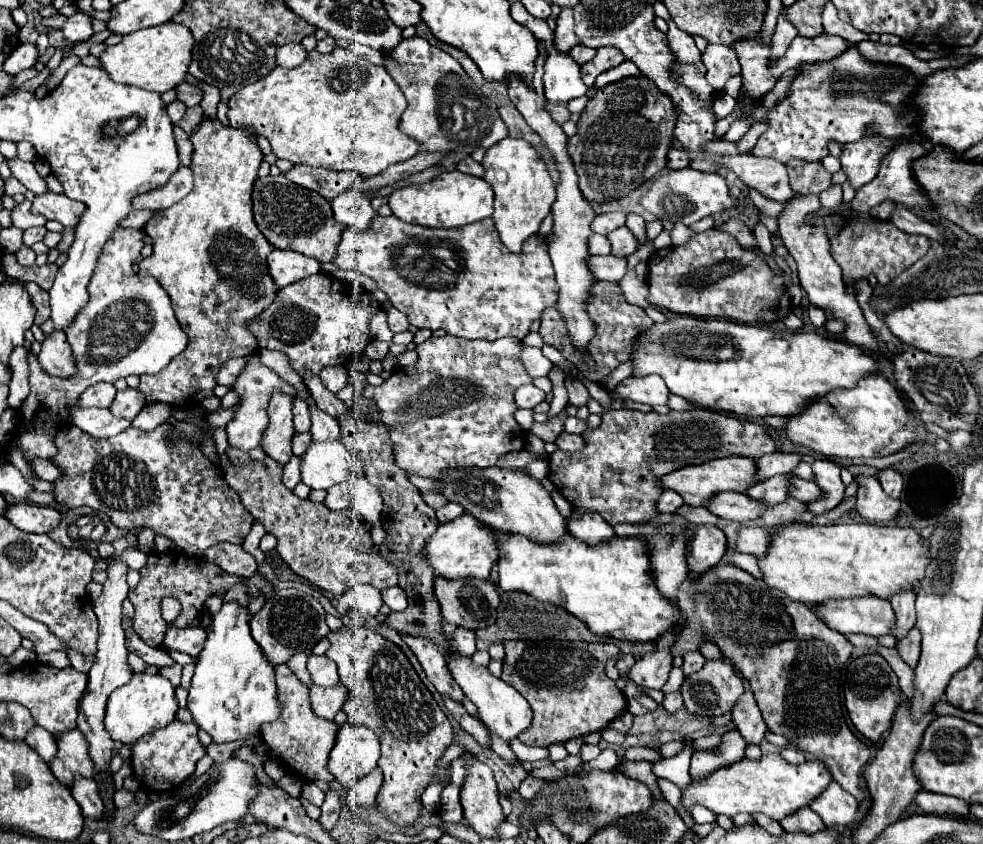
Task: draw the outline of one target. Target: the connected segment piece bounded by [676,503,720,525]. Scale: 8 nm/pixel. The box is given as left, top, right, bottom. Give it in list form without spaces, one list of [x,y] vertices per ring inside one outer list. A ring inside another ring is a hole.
[[[684,503],[680,508],[677,509],[676,513],[683,516],[687,521],[695,524],[713,524],[717,525],[720,520],[719,517],[713,515],[704,507],[692,507]]]

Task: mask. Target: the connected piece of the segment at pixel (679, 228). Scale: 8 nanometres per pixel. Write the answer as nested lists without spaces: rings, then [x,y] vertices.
[[[675,223],[673,231],[671,231],[671,241],[673,245],[683,245],[683,243],[687,243],[693,235],[695,235],[693,229],[685,227],[683,223]]]

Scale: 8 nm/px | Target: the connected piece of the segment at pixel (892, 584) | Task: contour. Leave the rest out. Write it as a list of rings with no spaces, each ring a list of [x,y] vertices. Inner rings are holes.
[[[785,523],[765,557],[759,559],[759,567],[769,587],[783,591],[799,603],[821,605],[829,599],[863,595],[891,599],[895,593],[915,589],[929,561],[929,545],[911,527],[871,523],[811,527],[805,523]]]

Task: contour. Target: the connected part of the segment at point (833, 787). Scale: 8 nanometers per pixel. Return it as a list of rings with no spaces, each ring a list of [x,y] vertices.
[[[831,781],[821,797],[811,801],[811,809],[823,819],[825,825],[847,827],[857,821],[857,799],[851,797],[839,783]]]

